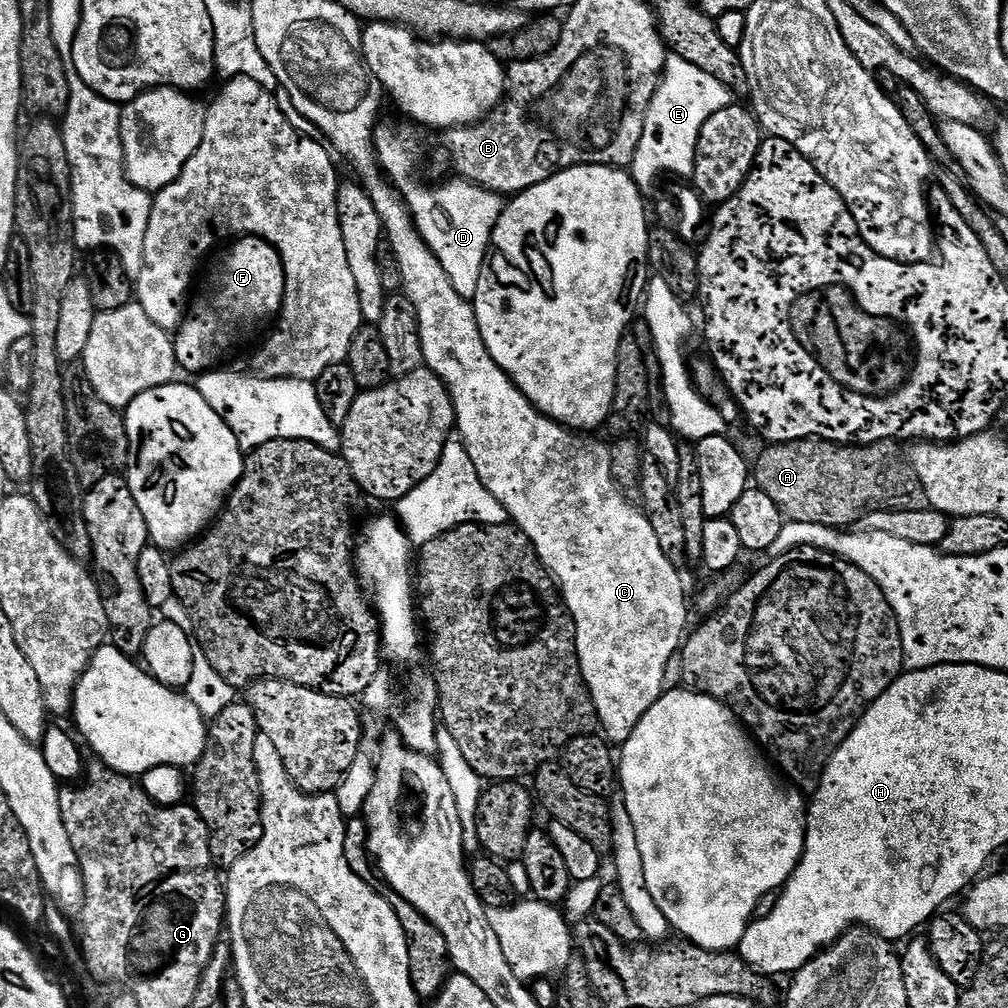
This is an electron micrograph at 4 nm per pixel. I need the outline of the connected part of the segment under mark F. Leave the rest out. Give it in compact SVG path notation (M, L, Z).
M242 236L233 239L227 248L228 253L217 262L216 269L212 272L212 281L204 296L197 300L195 297L190 315L175 333L176 363L183 371L185 368L188 372L207 373L217 363L215 360L220 356L220 348L230 347L232 340L238 339L243 332L250 331L255 324L268 319L271 321L279 313L284 301L284 263L274 245L257 236Z

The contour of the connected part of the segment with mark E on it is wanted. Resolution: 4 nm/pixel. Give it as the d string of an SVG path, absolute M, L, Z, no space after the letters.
M673 55L664 65L664 75L646 110L642 142L638 142L638 150L630 165L636 185L641 190L648 190L663 172L669 172L668 176L672 178L691 178L702 126L706 126L708 119L718 114L718 110L727 108L733 100L733 93L725 84L718 82L718 78L710 78L710 74L698 70L698 66L690 66L690 62L681 56Z

